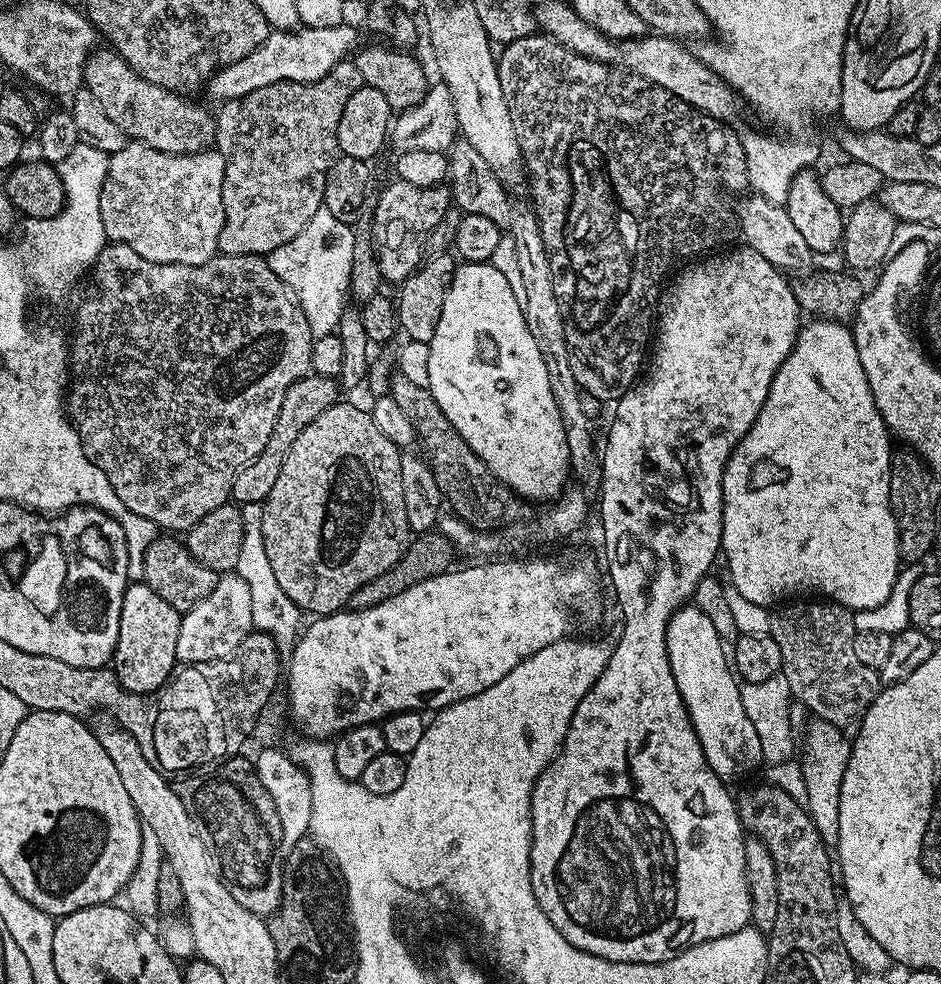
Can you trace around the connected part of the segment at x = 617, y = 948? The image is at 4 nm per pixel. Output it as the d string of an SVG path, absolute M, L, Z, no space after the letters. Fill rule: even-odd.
M739 247L729 256L709 255L700 262L705 264L698 265L696 272L684 272L680 280L673 282L672 304L664 308L664 328L657 327L654 332L654 351L650 356L652 369L649 370L648 377L646 372L643 379L629 388L627 394L615 401L616 417L608 428L608 441L604 448L602 444L602 480L598 502L600 524L604 527L604 556L608 559L606 576L607 579L608 576L612 579L612 588L616 591L617 602L620 603L620 616L624 619L624 629L621 630L612 653L609 656L607 653L600 677L592 681L592 687L585 691L582 702L576 704L574 718L566 730L564 744L555 761L538 778L532 791L530 882L534 886L534 898L538 898L538 906L542 906L546 918L554 922L558 934L562 934L562 938L566 938L570 946L578 946L578 950L586 954L594 954L598 958L614 962L664 964L685 952L687 948L693 948L695 944L734 934L750 924L750 890L746 886L744 873L746 833L740 825L733 793L728 793L729 785L716 776L714 770L710 770L706 754L702 754L698 734L678 694L678 686L674 682L674 674L670 670L666 654L666 626L670 618L692 600L698 582L702 582L702 578L713 571L712 563L718 560L722 552L720 477L728 461L728 454L736 449L736 441L742 439L750 426L754 426L760 406L766 402L768 384L774 382L778 366L786 362L794 346L795 336L802 327L802 309L792 294L792 284L784 281L787 280L785 273L776 269L773 264L768 264L766 258L759 256L754 249Z

